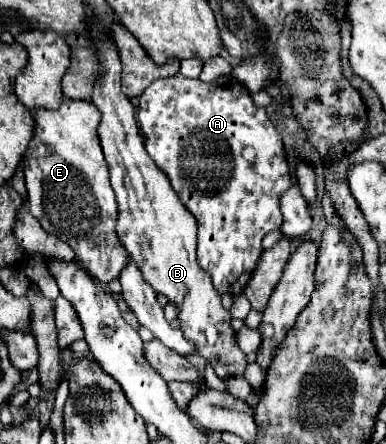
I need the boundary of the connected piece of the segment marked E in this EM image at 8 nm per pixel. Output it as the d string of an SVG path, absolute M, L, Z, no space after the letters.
M64 98L60 108L48 112L46 108L38 108L34 114L34 136L26 154L22 156L24 162L24 176L26 176L26 190L28 190L28 208L34 218L40 220L42 228L62 242L66 242L80 266L96 276L98 282L108 284L118 278L124 264L128 264L130 256L126 248L120 244L116 236L116 218L118 218L118 204L108 180L108 164L102 154L100 138L98 138L98 124L100 112L94 104L86 100L72 100Z

